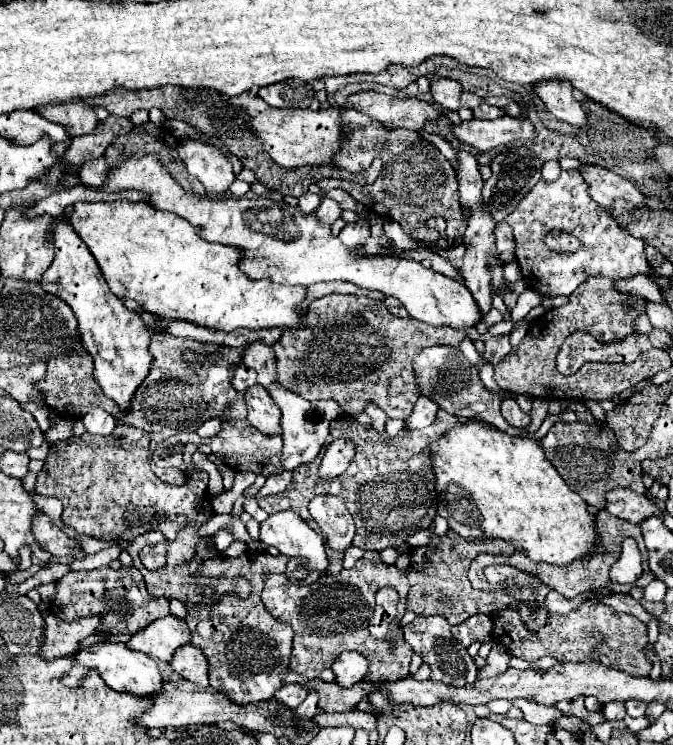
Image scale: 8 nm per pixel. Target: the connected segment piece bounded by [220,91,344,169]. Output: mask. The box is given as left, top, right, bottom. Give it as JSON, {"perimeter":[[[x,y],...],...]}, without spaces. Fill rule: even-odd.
{"perimeter":[[[246,91],[240,97],[228,97],[220,95],[224,101],[228,101],[234,107],[244,109],[244,113],[250,117],[248,127],[260,137],[260,143],[264,151],[274,159],[274,163],[284,167],[304,167],[304,165],[332,165],[332,155],[338,151],[338,145],[344,137],[342,125],[340,125],[340,109],[276,109],[268,107],[258,95]]]}

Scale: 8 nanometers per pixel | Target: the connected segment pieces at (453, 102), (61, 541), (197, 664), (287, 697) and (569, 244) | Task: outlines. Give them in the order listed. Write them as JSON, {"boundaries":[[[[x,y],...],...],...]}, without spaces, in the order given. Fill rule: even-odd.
{"boundaries":[[[[434,75],[430,83],[432,83],[430,91],[434,95],[434,101],[448,111],[458,111],[462,85],[454,79],[446,79],[446,77],[440,77],[440,75]]],[[[38,511],[32,517],[32,535],[34,541],[48,553],[52,553],[54,557],[66,557],[66,555],[76,555],[76,559],[82,559],[86,553],[82,551],[82,547],[68,539],[66,535],[62,535],[60,527],[56,527],[50,517],[44,511]]],[[[192,645],[180,647],[174,653],[170,665],[178,675],[192,681],[194,685],[200,685],[204,689],[208,687],[208,661],[204,659],[198,647],[192,647]]],[[[280,687],[278,691],[276,691],[276,695],[274,695],[274,699],[278,699],[278,701],[282,701],[286,707],[290,707],[290,709],[296,709],[304,699],[306,699],[306,691],[300,691],[300,687]]],[[[550,233],[546,237],[548,247],[552,247],[554,251],[576,251],[576,247],[580,247],[580,241],[574,235],[562,235],[562,233]]]]}

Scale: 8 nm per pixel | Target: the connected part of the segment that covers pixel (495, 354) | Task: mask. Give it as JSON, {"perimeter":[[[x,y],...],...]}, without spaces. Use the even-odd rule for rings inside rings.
{"perimeter":[[[510,333],[508,335],[498,335],[490,341],[486,341],[486,359],[490,359],[492,365],[496,365],[508,351],[512,351]]]}

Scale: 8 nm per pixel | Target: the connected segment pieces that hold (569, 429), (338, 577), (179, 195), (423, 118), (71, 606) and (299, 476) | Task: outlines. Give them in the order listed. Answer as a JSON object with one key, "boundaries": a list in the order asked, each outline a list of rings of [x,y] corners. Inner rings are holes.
{"boundaries":[[[[558,421],[552,425],[546,437],[540,439],[540,447],[544,449],[546,459],[556,467],[556,471],[562,475],[568,487],[576,491],[584,499],[584,503],[594,505],[596,509],[604,507],[604,491],[610,491],[614,487],[628,487],[632,491],[646,493],[646,487],[642,485],[642,461],[634,459],[634,451],[626,453],[624,449],[620,449],[618,453],[612,453],[614,443],[616,439],[604,423],[588,425],[578,421]]],[[[358,559],[352,569],[342,569],[340,573],[324,573],[312,585],[294,585],[286,575],[268,575],[264,579],[262,603],[266,611],[292,625],[294,641],[290,655],[290,669],[300,675],[318,677],[324,669],[332,665],[332,659],[344,651],[358,651],[368,659],[368,681],[398,681],[408,677],[408,665],[412,649],[404,643],[400,619],[406,612],[406,597],[410,589],[408,578],[400,569],[386,563],[374,563],[368,559]],[[382,587],[393,587],[399,593],[397,620],[392,622],[391,639],[396,643],[394,651],[388,647],[388,639],[375,639],[370,635],[366,624],[372,616],[376,591]]],[[[144,155],[140,159],[136,157],[124,157],[120,161],[114,163],[114,167],[108,169],[106,181],[98,187],[98,191],[106,191],[106,193],[116,193],[116,191],[140,191],[146,195],[146,203],[154,209],[160,211],[172,211],[176,215],[180,215],[182,219],[190,221],[190,225],[200,229],[200,237],[206,241],[214,241],[214,243],[222,243],[222,245],[230,245],[240,249],[240,269],[246,273],[248,279],[270,279],[274,283],[282,283],[282,285],[302,285],[302,287],[310,287],[314,283],[320,281],[350,281],[358,287],[364,289],[376,289],[388,297],[396,297],[406,311],[410,313],[410,317],[424,321],[424,323],[432,323],[432,325],[448,325],[448,327],[456,327],[456,329],[466,329],[466,327],[474,327],[474,323],[478,323],[482,319],[480,309],[476,307],[476,301],[472,299],[470,291],[442,275],[436,273],[434,269],[426,269],[422,267],[422,263],[416,263],[412,259],[396,259],[396,257],[388,257],[388,255],[362,255],[358,251],[350,251],[346,249],[338,237],[332,235],[332,227],[320,223],[320,219],[316,215],[306,215],[302,213],[298,207],[288,205],[286,201],[272,201],[268,197],[256,197],[256,199],[246,199],[246,197],[202,197],[190,191],[184,191],[176,179],[166,171],[162,159],[158,155]]],[[[362,91],[348,97],[352,109],[366,113],[388,129],[404,127],[420,131],[428,119],[438,119],[440,113],[426,101],[416,97],[390,97],[374,91]]],[[[122,565],[120,569],[98,567],[94,571],[70,571],[62,579],[56,581],[54,601],[50,603],[50,613],[60,619],[80,619],[80,617],[100,617],[100,625],[96,633],[110,635],[134,635],[146,629],[156,617],[170,615],[168,599],[152,597],[146,591],[142,573],[130,565]]],[[[440,409],[436,421],[430,427],[420,431],[402,429],[398,435],[390,437],[386,433],[376,433],[368,425],[360,425],[348,415],[342,415],[340,419],[332,421],[328,439],[342,437],[356,445],[356,455],[350,461],[350,467],[336,479],[322,481],[318,477],[320,459],[316,457],[314,461],[304,463],[292,471],[294,481],[284,493],[262,497],[258,503],[270,515],[278,511],[294,511],[312,525],[312,517],[308,513],[310,499],[314,499],[316,495],[336,495],[344,499],[356,523],[356,535],[352,545],[364,551],[382,551],[386,547],[398,547],[406,543],[406,539],[416,531],[428,529],[436,517],[436,477],[432,471],[428,447],[456,425],[458,419]]]]}

